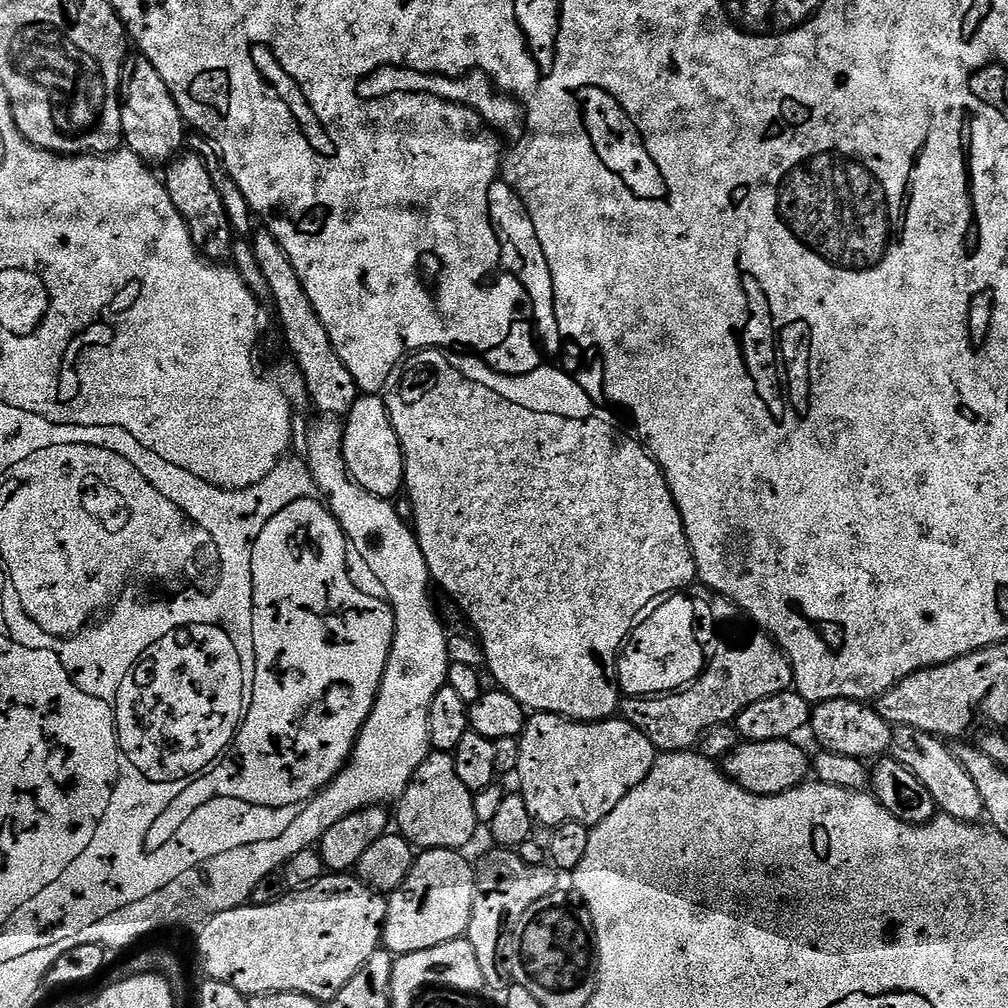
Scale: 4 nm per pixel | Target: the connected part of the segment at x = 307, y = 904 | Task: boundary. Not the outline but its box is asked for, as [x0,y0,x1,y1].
[196,874,387,1002]

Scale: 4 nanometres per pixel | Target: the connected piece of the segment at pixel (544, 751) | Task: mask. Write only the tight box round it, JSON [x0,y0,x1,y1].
[516,712,658,826]

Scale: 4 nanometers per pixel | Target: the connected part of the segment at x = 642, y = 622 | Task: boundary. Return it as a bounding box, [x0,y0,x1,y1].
[616,591,706,697]

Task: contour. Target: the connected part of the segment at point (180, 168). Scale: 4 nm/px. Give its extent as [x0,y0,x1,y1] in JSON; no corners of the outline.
[163,151,234,262]

